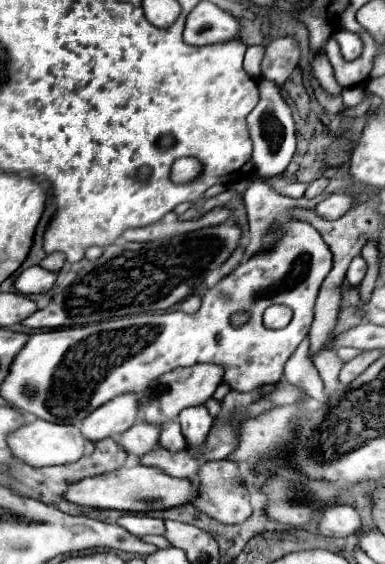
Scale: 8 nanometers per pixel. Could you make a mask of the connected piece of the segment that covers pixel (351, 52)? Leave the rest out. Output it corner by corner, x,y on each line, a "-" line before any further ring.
341,30
341,32
335,32
335,38
339,42
339,48
345,60
355,60
363,52
363,42
355,32

